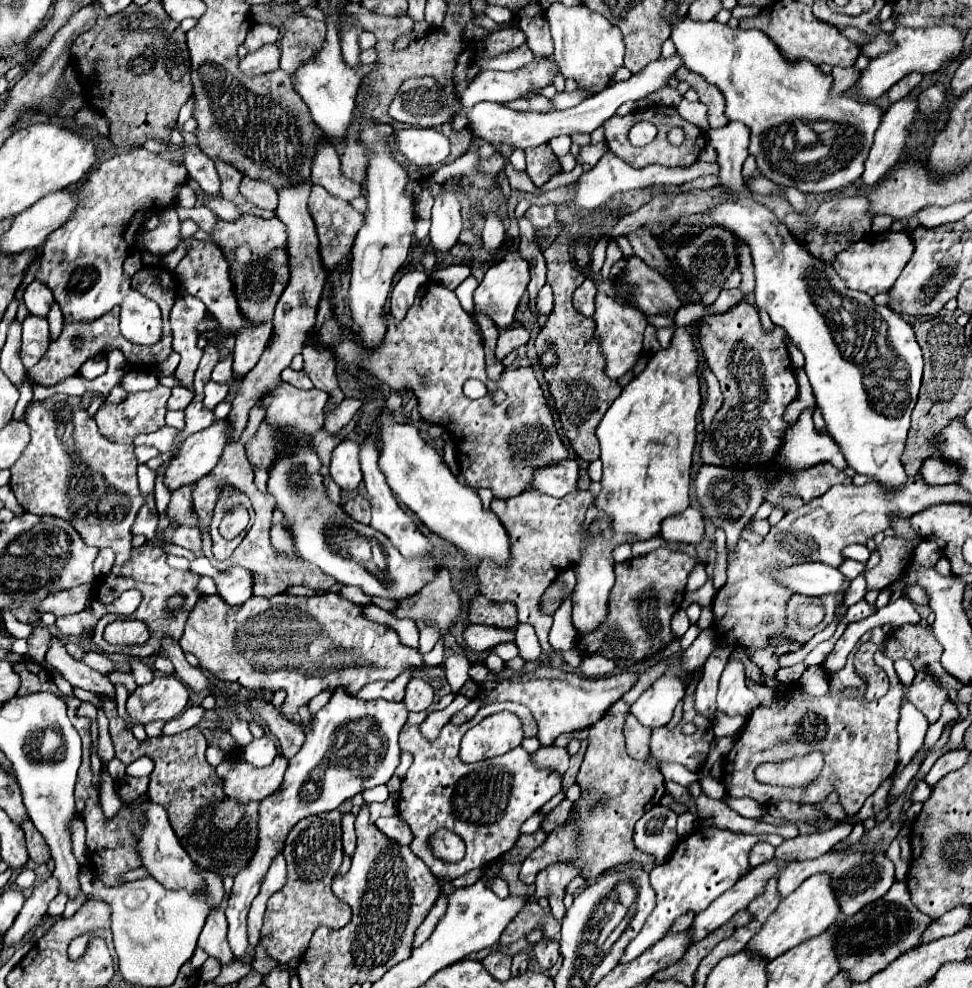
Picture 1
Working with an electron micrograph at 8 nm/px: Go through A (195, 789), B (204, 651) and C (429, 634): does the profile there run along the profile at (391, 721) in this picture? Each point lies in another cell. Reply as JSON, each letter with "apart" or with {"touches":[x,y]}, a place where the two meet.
{"A":{"touches":[257,841]},"B":{"touches":[345,688]},"C":"apart"}

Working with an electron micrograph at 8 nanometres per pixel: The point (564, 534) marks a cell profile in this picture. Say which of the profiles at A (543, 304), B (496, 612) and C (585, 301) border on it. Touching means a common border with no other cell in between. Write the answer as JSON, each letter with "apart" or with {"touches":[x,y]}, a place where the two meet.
{"A":"apart","B":{"touches":[502,602]},"C":"apart"}

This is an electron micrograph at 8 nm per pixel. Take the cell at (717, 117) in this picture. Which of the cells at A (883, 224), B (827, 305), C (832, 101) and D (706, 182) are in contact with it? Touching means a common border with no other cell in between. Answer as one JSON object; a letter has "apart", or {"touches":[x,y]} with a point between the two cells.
{"A":"apart","B":{"touches":[719,127]},"C":{"touches":[713,84]},"D":"apart"}

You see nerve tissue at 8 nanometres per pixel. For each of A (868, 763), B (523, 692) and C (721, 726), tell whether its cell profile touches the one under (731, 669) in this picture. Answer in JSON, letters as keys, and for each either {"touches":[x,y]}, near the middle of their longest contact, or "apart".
{"A":{"touches":[753,709]},"B":"apart","C":{"touches":[732,715]}}

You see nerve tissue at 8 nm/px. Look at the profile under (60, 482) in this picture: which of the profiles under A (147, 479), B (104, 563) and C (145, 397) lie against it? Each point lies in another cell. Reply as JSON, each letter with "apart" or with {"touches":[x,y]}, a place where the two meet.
{"A":{"touches":[138,482]},"B":{"touches":[113,552]},"C":{"touches":[98,428]}}

